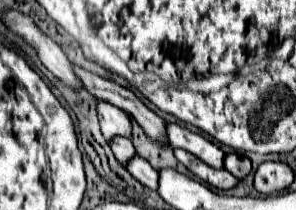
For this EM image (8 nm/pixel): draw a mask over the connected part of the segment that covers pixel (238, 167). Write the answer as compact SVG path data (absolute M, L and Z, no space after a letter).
M232 152L232 154L226 154L226 156L224 156L224 168L226 168L228 172L232 172L238 180L242 180L244 176L250 174L252 164L250 164L250 158Z

